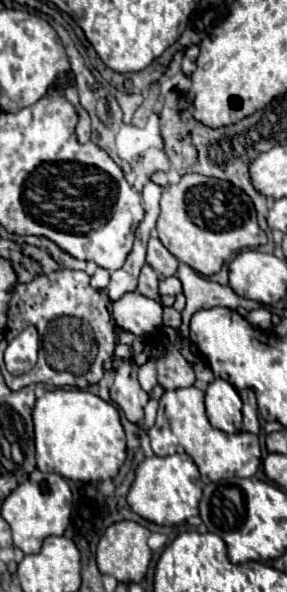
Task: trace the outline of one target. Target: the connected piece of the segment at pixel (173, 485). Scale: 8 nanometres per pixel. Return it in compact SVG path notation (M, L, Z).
M176 453L170 457L148 457L136 469L136 479L128 493L128 503L134 513L142 519L158 525L178 525L198 515L198 503L202 497L200 471L186 453Z

